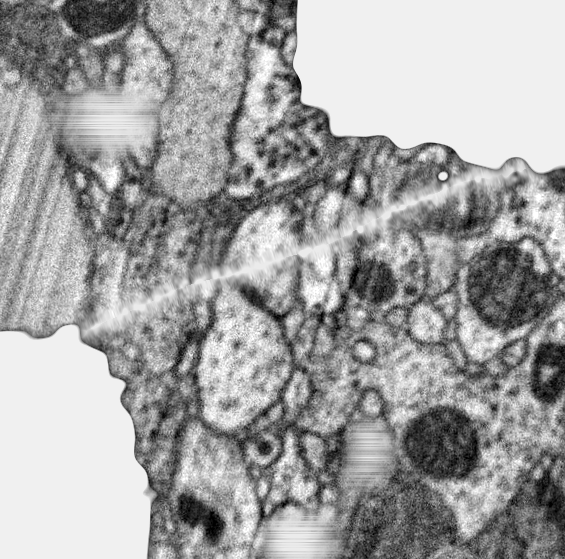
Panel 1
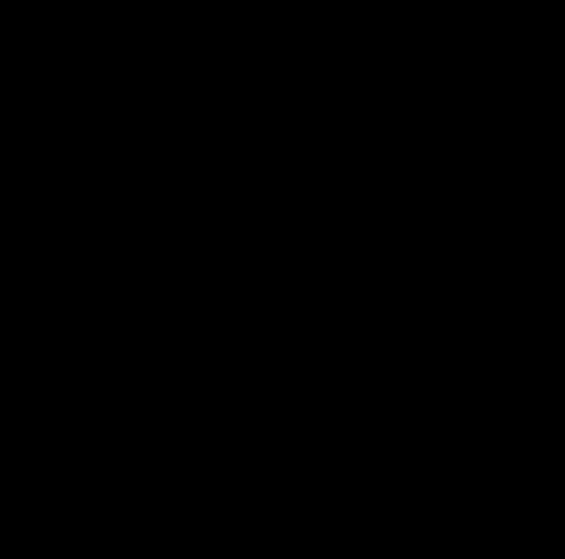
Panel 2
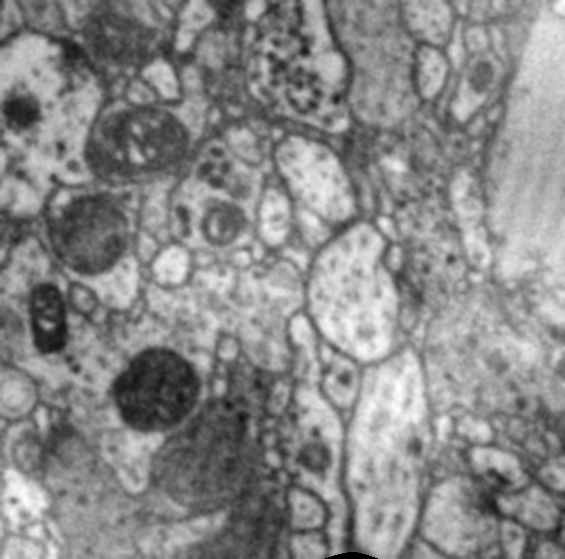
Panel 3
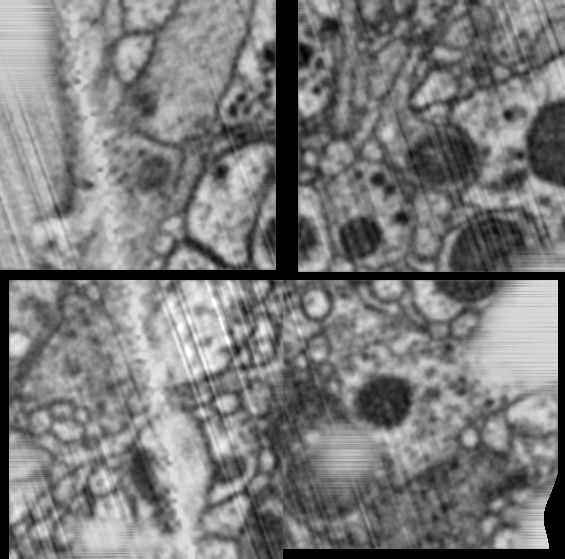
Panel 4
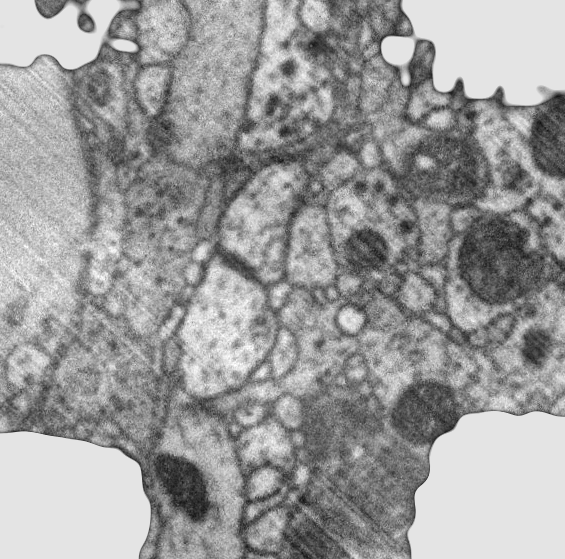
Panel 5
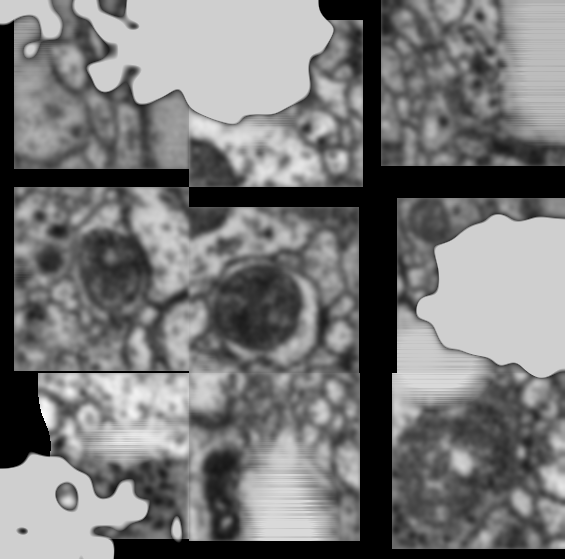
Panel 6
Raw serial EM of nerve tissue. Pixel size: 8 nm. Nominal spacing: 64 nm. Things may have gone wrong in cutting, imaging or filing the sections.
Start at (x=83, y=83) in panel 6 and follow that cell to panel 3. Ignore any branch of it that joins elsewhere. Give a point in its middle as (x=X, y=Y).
(x=431, y=66)

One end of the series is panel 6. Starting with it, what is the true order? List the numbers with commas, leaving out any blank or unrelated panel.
6, 4, 5, 1, 3

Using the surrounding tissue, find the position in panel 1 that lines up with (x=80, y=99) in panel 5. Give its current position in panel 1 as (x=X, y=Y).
(x=68, y=151)

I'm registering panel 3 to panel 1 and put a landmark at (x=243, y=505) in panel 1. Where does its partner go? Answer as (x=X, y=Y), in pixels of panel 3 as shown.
(x=357, y=442)

